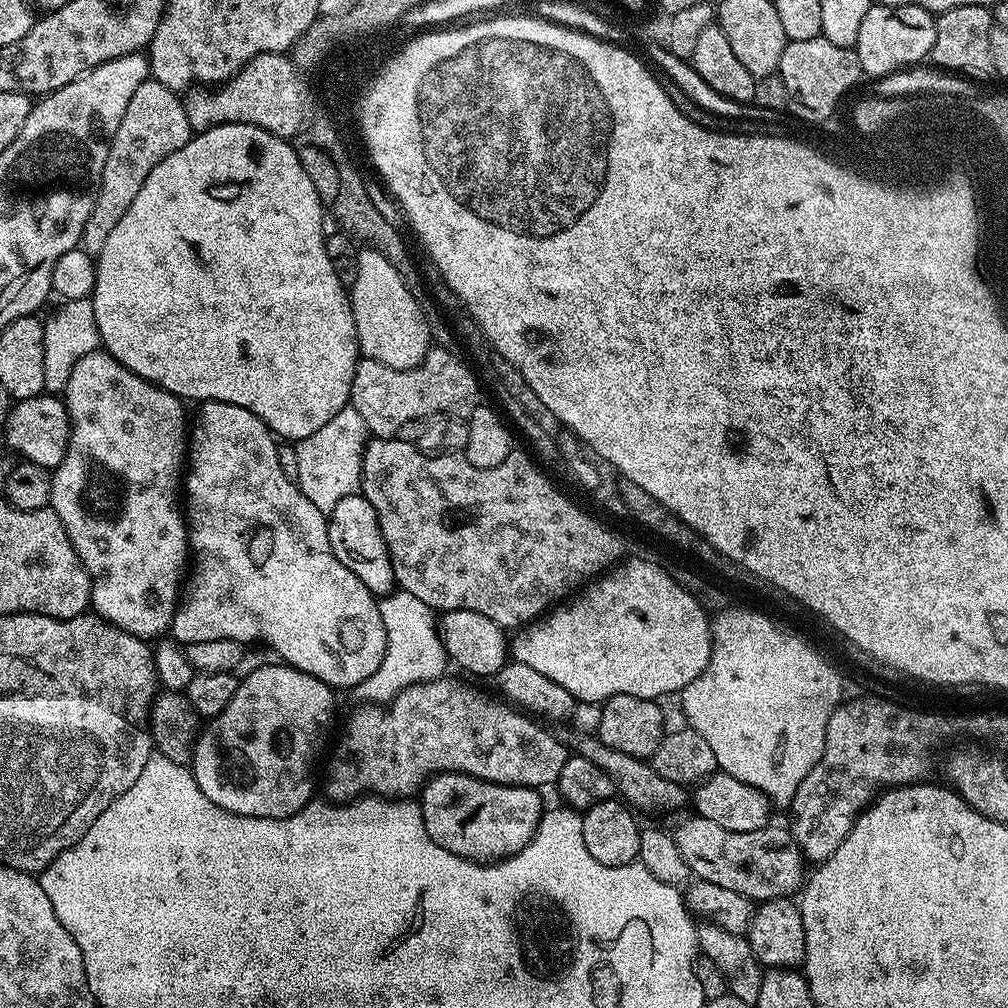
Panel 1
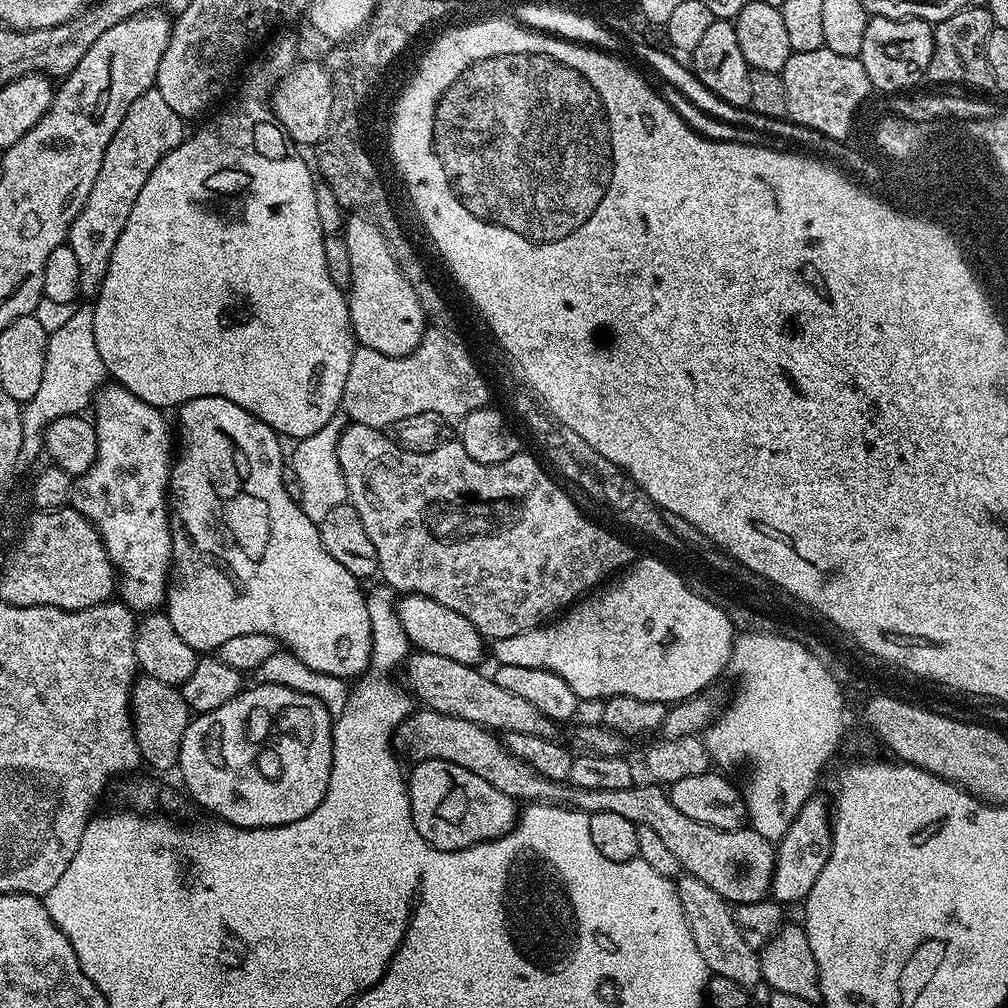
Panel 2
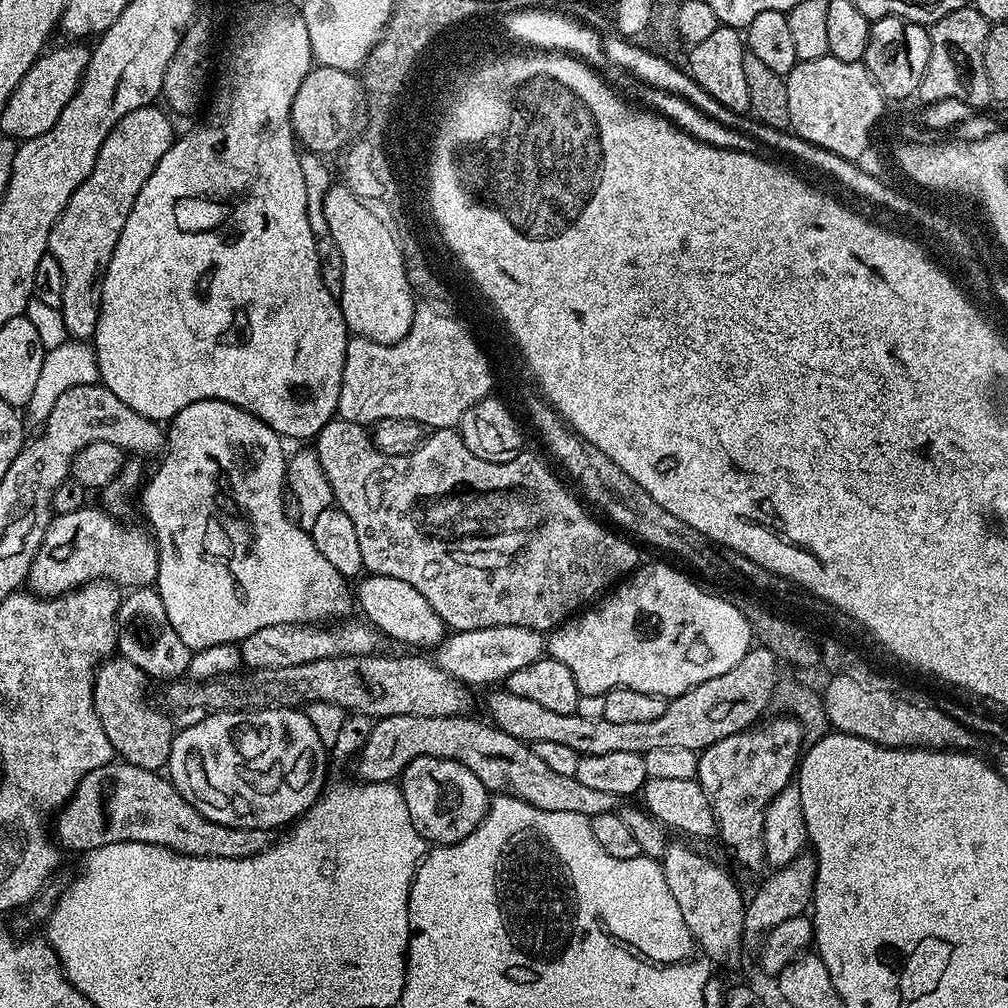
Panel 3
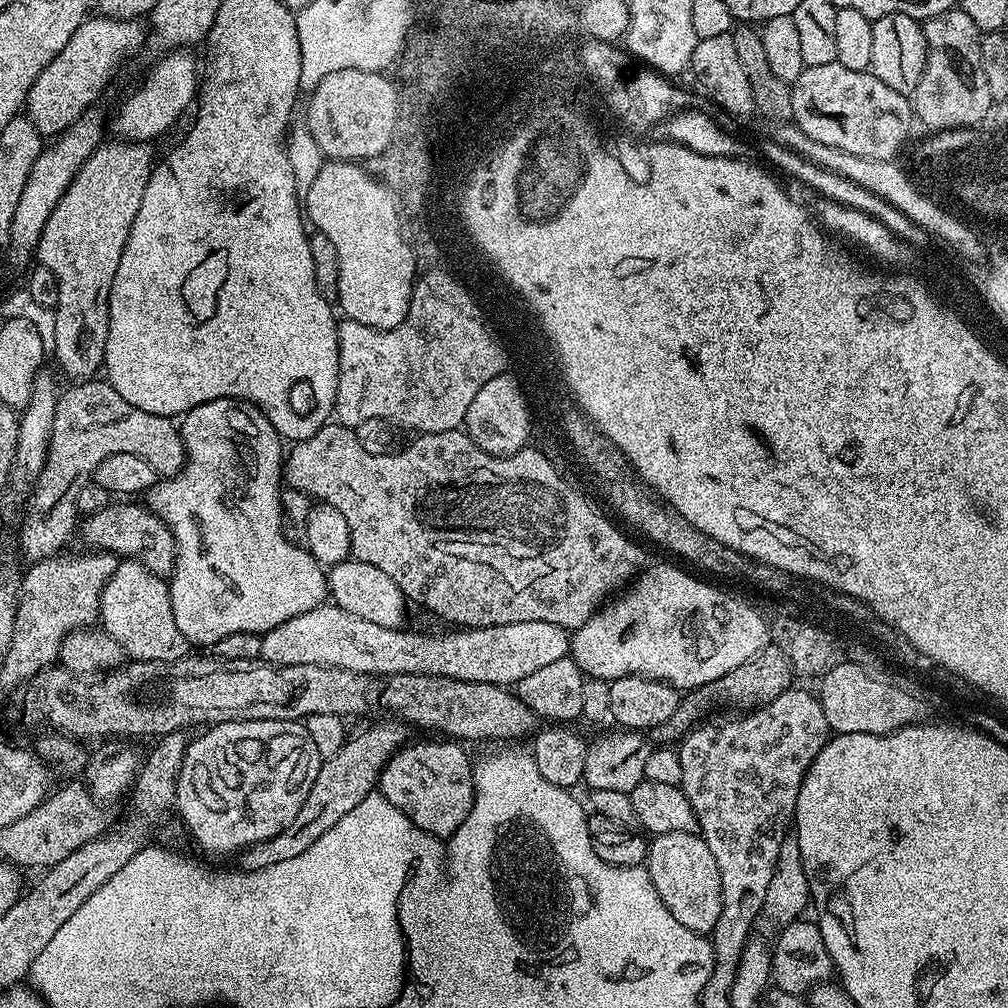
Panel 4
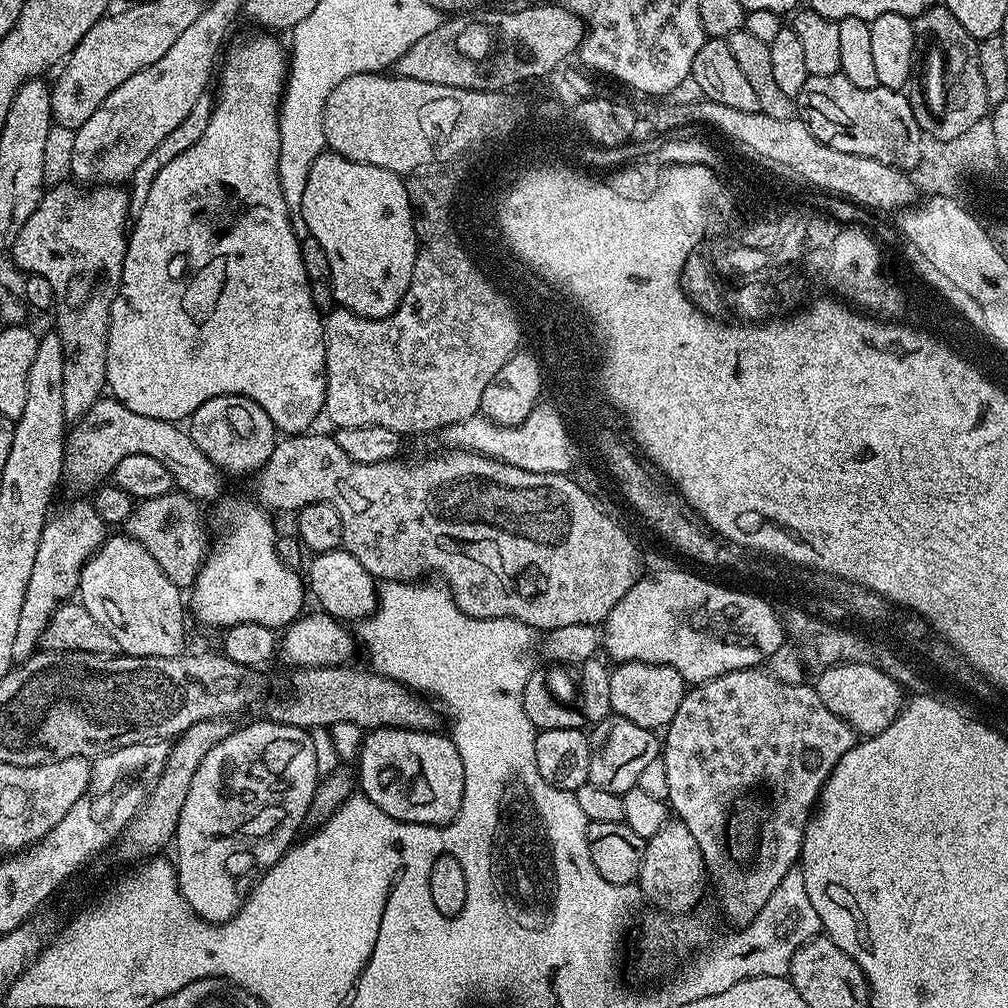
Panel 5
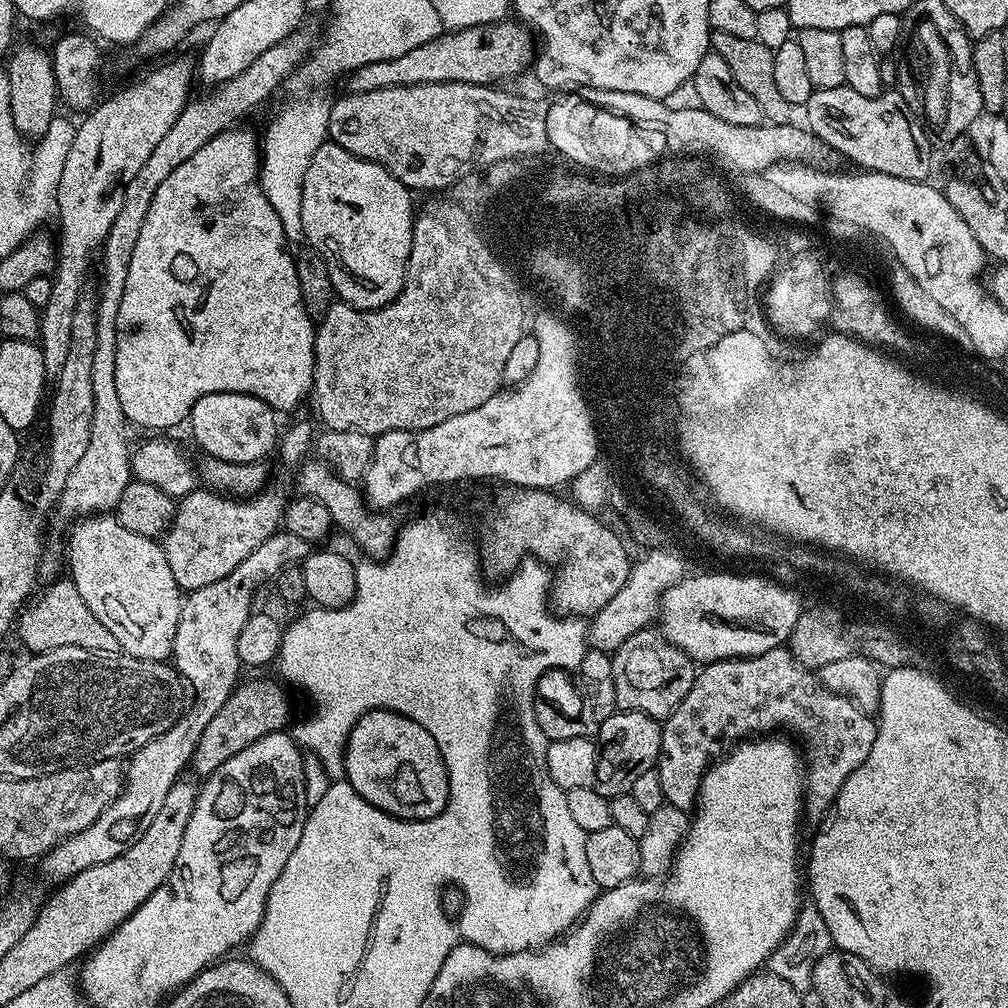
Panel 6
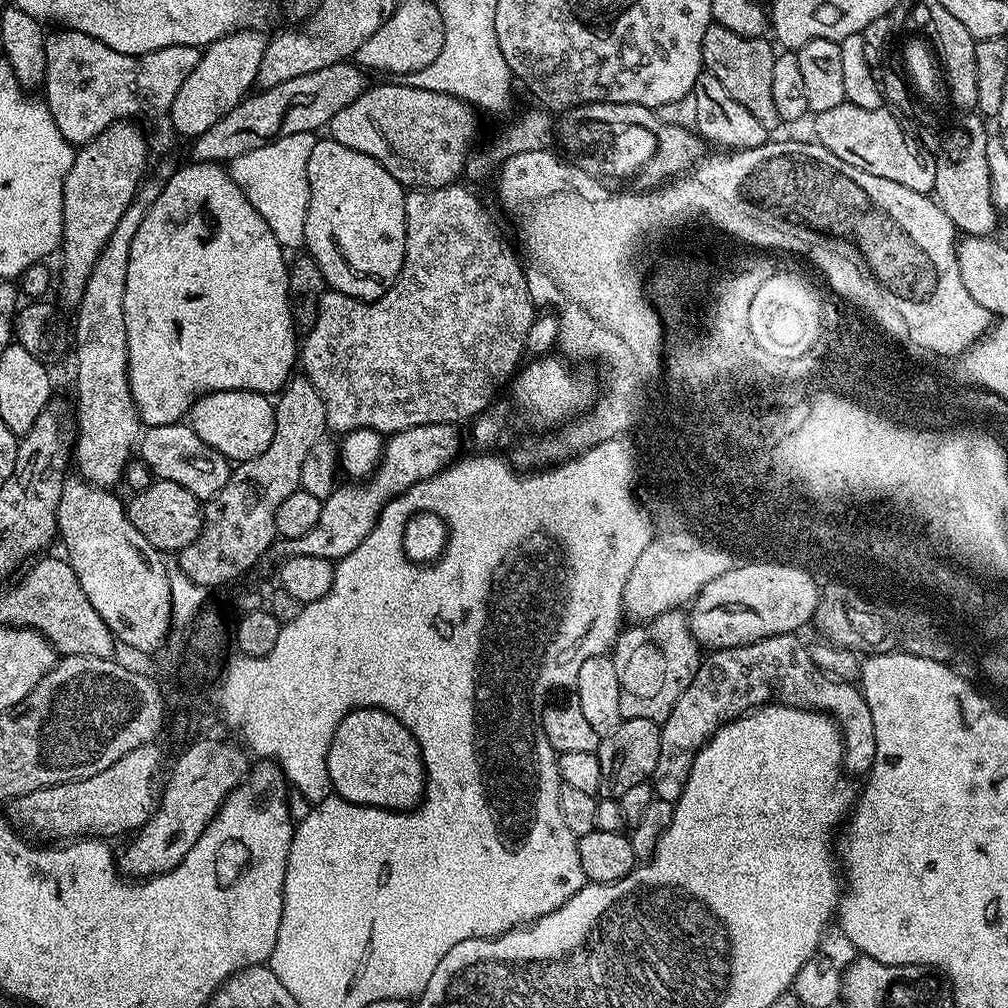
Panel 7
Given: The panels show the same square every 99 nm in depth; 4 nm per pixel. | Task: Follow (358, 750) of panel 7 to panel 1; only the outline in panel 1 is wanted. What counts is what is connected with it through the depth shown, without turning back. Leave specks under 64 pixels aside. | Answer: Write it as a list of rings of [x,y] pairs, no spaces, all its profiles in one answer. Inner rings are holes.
[[[442,772],[424,785],[418,796],[426,834],[450,854],[477,862],[505,860],[531,842],[546,811],[535,788],[491,784],[461,772]]]

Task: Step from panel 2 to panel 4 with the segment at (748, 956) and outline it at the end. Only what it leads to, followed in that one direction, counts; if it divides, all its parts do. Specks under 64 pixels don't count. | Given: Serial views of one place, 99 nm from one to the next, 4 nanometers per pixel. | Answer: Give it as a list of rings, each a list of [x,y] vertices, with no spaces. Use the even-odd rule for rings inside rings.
[[[662,833],[653,835],[648,846],[646,867],[662,902],[682,926],[700,935],[716,928],[722,914],[722,878],[710,846],[697,833]]]

